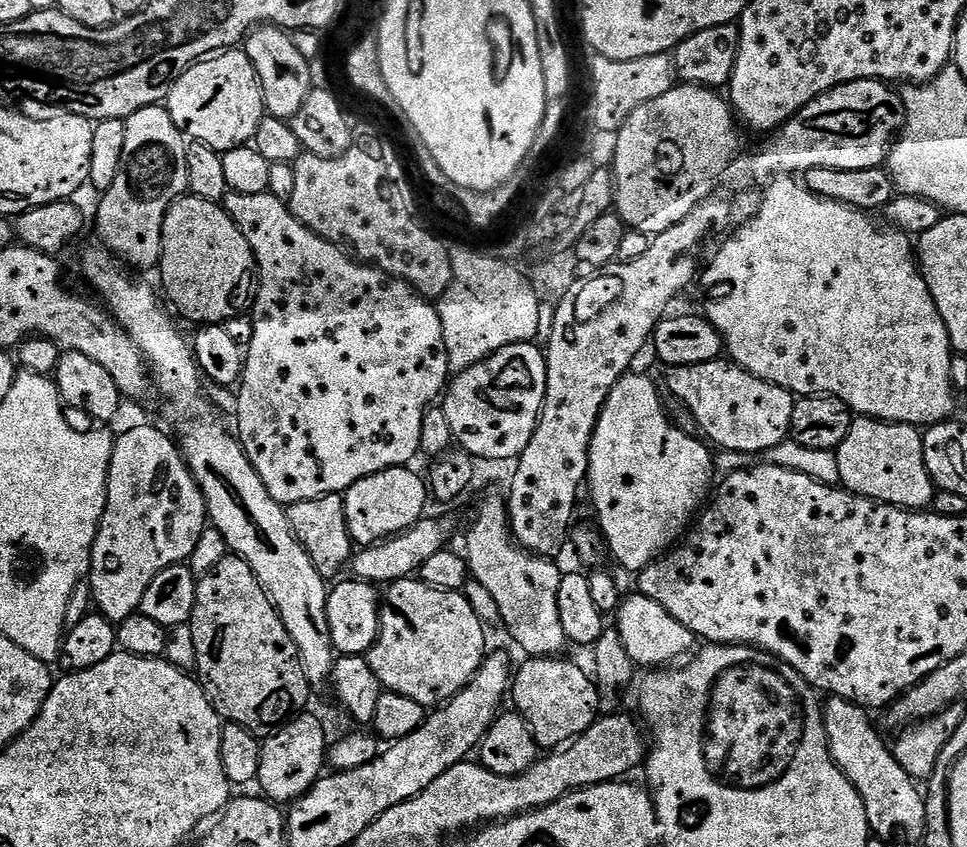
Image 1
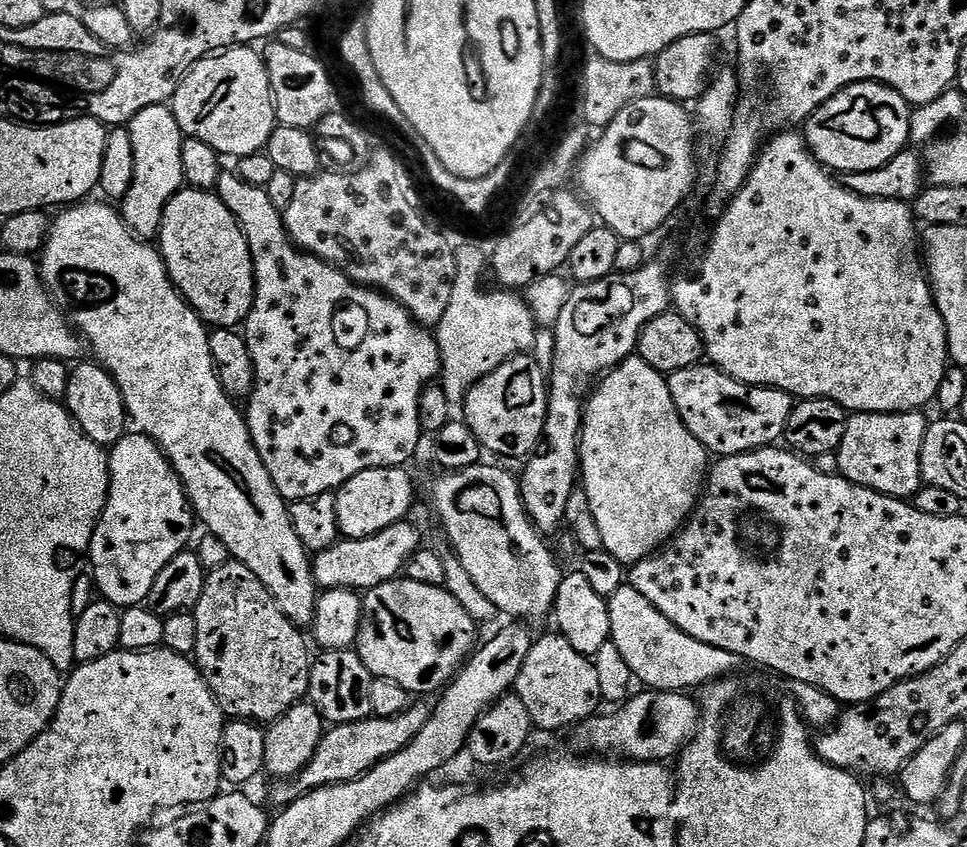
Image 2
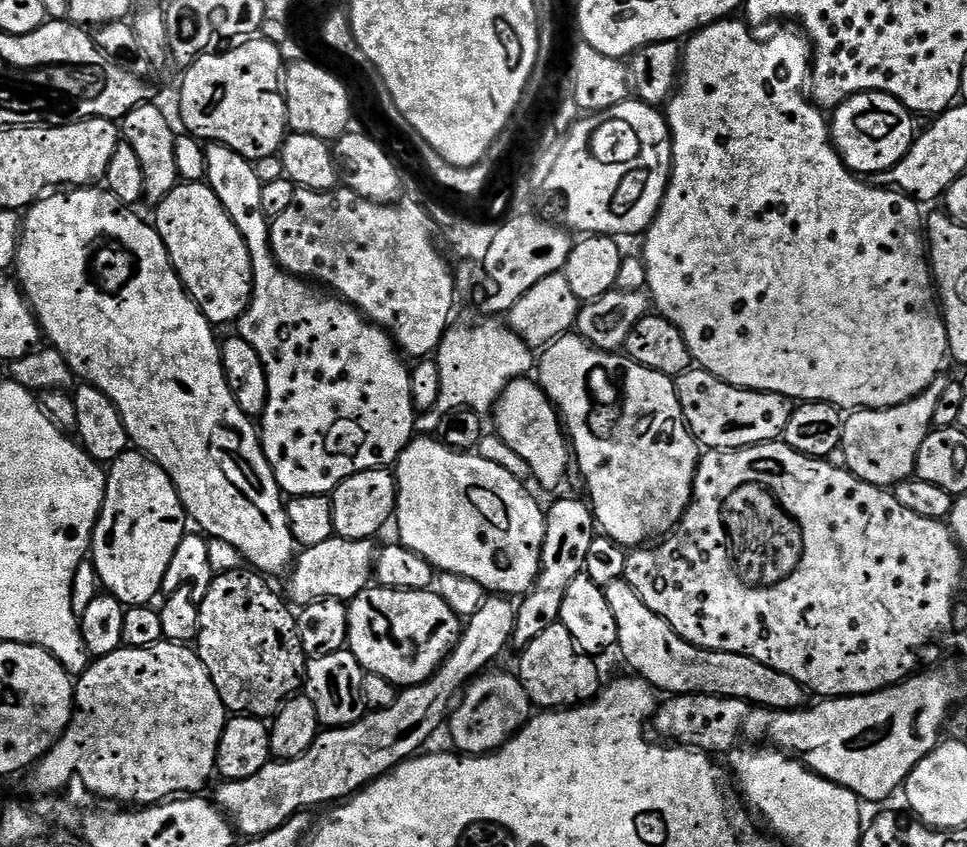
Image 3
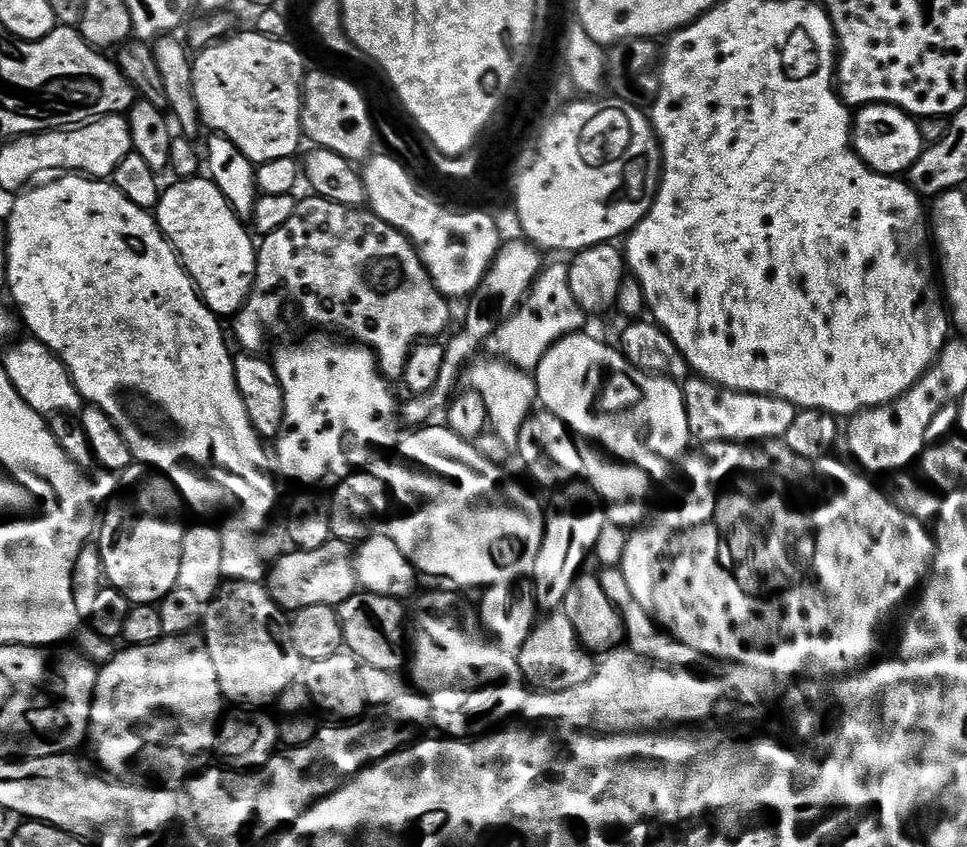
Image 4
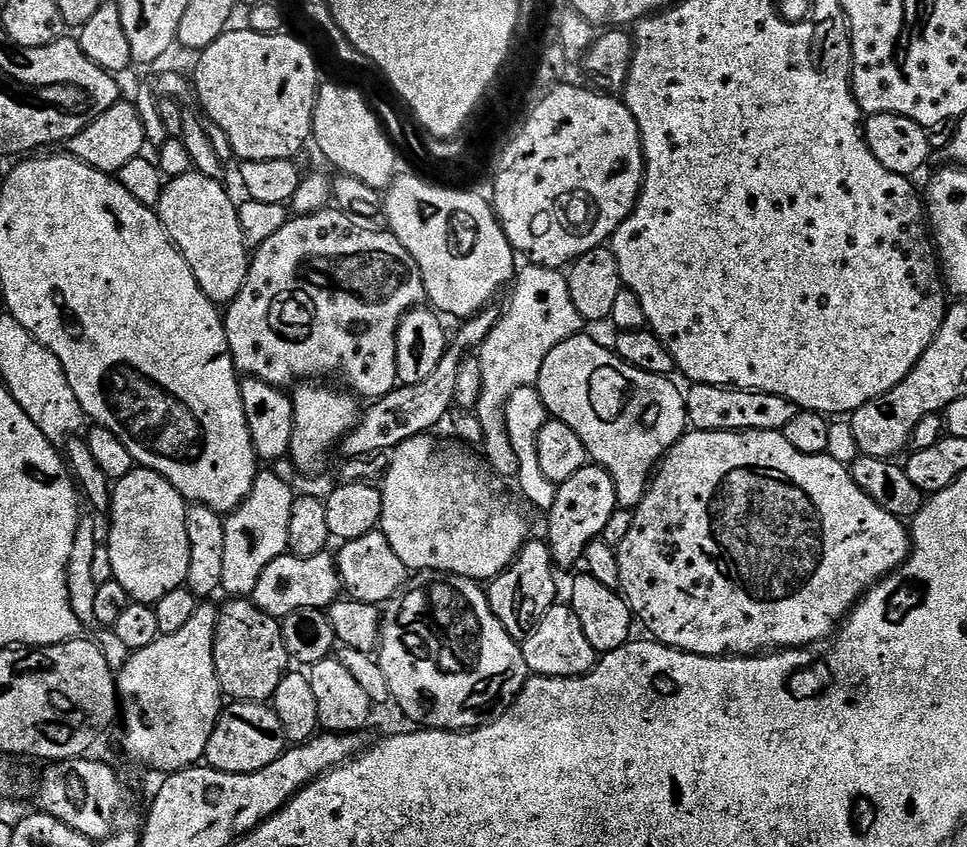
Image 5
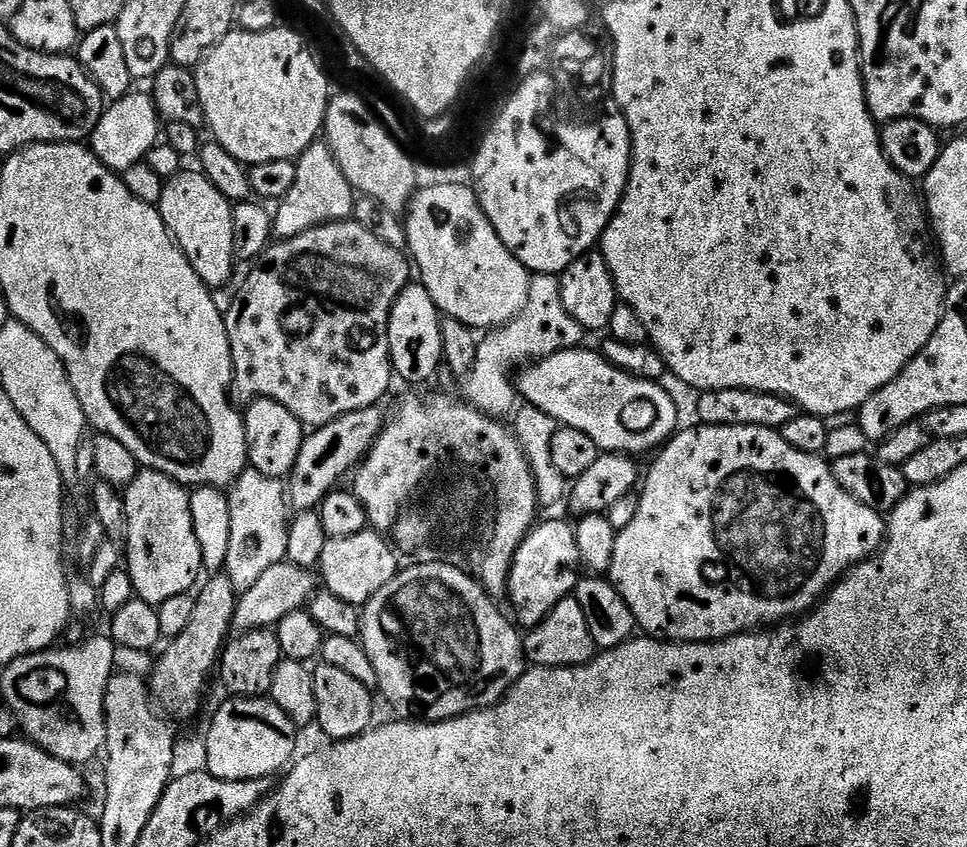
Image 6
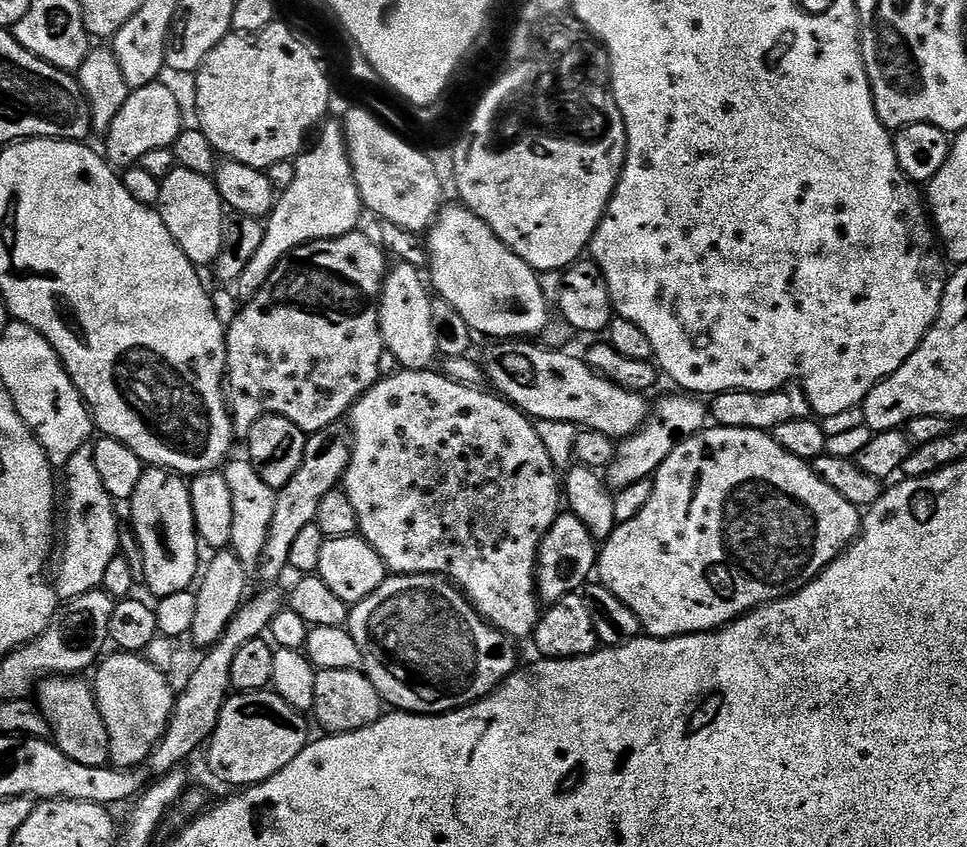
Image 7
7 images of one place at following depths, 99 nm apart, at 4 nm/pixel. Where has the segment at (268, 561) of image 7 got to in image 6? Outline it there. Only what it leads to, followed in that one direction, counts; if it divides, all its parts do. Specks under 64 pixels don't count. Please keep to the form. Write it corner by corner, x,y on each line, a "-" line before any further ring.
377,406
342,414
334,418
334,422
326,422
321,428
305,435
302,450
298,450
298,462
294,462
294,470
286,477
288,502
296,512
319,509
328,493
339,485
336,483
363,461
372,449
372,443
384,429
386,412
382,409
383,407

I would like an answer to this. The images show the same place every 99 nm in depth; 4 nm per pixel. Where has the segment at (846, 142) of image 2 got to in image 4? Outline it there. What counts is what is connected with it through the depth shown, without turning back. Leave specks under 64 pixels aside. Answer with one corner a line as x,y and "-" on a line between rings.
866,104
855,113
852,121
852,147
878,174
899,177
918,162
926,139
915,119
893,104

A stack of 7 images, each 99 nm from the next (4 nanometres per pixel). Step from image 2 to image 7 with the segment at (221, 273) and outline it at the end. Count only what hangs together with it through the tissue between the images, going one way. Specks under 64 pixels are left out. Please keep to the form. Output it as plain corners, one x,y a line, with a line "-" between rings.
177,166
165,180
160,181
158,211
162,222
166,222
166,230
170,230
174,242
178,242
178,246
192,264
215,265
222,250
226,205
209,177

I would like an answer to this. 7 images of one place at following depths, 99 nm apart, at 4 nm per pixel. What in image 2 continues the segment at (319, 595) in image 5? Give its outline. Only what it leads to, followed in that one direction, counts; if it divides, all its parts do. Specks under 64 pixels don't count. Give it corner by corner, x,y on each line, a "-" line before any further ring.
402,519
394,526
361,540
336,541
334,546
315,553
311,561
312,577
321,589
351,588
367,590
397,579
407,569
410,558
422,547
420,532
414,525

